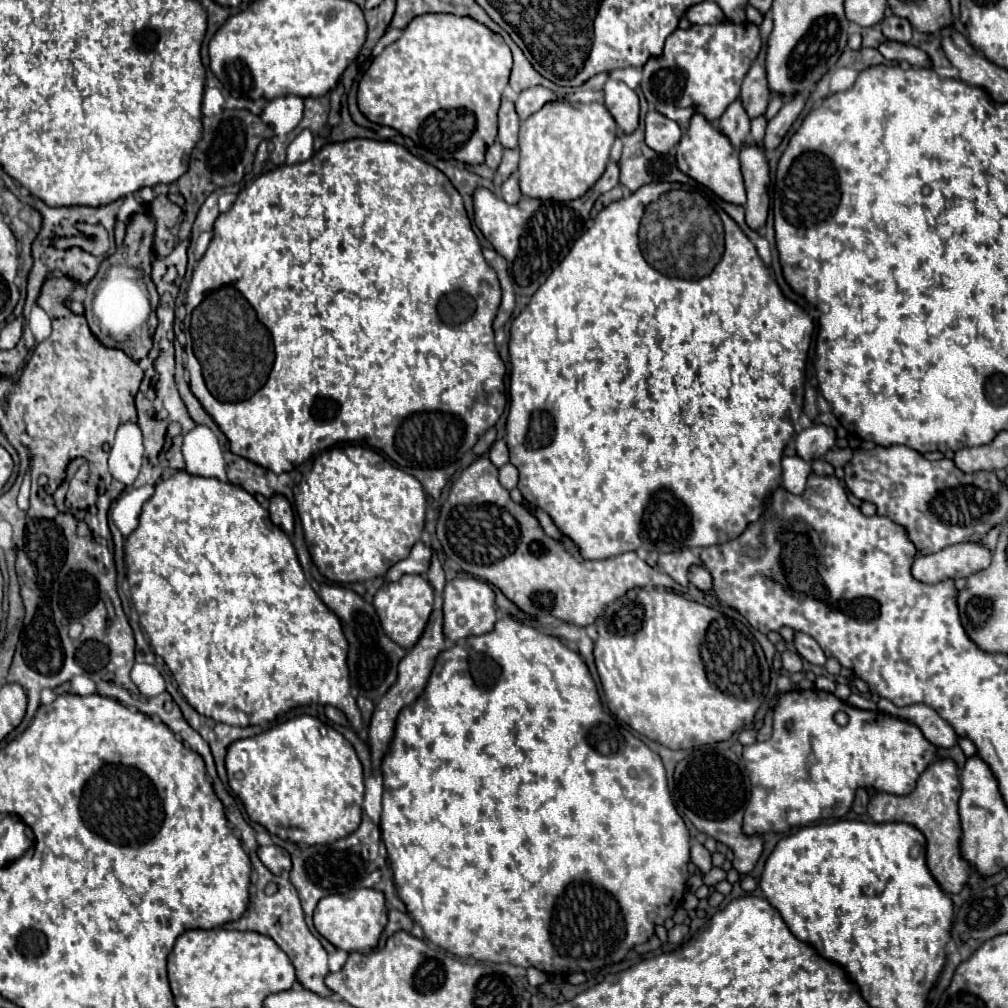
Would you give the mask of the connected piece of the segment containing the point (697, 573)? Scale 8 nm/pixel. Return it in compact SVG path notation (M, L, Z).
M690 566L688 580L690 580L690 584L694 584L702 592L712 590L712 576L704 566Z

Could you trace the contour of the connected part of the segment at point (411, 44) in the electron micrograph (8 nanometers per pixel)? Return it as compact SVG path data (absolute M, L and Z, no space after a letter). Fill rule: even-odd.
M452 14L416 16L402 38L378 54L368 72L358 84L358 106L362 114L380 126L390 126L404 136L410 136L418 146L424 146L442 160L458 160L464 164L482 164L486 148L496 140L496 112L502 90L508 84L512 54L500 34L472 18Z

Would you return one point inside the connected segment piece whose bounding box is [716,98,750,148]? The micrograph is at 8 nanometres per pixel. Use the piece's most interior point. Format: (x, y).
(735, 123)

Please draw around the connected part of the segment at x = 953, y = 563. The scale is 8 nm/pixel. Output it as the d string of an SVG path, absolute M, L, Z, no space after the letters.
M984 540L980 542L962 542L942 548L940 552L918 556L912 574L920 582L940 582L946 578L968 578L972 572L988 568L992 554Z

